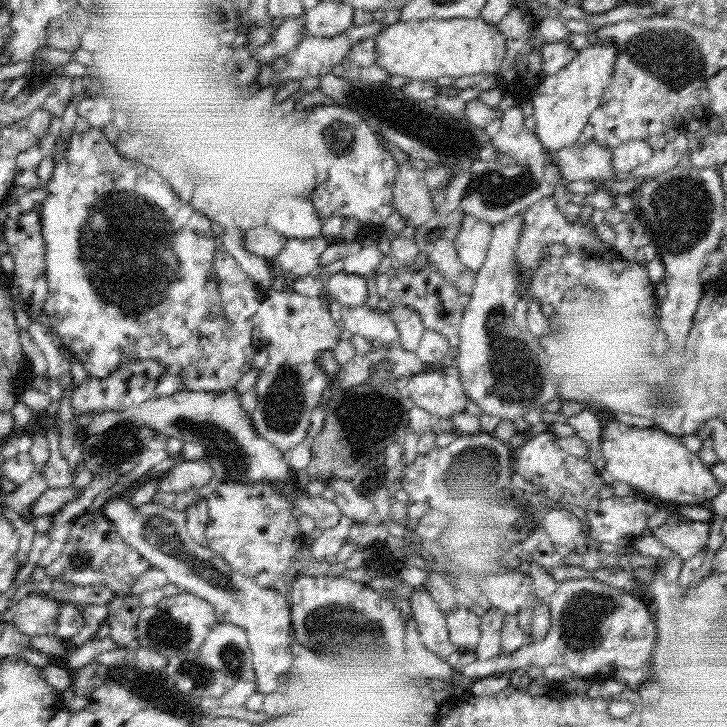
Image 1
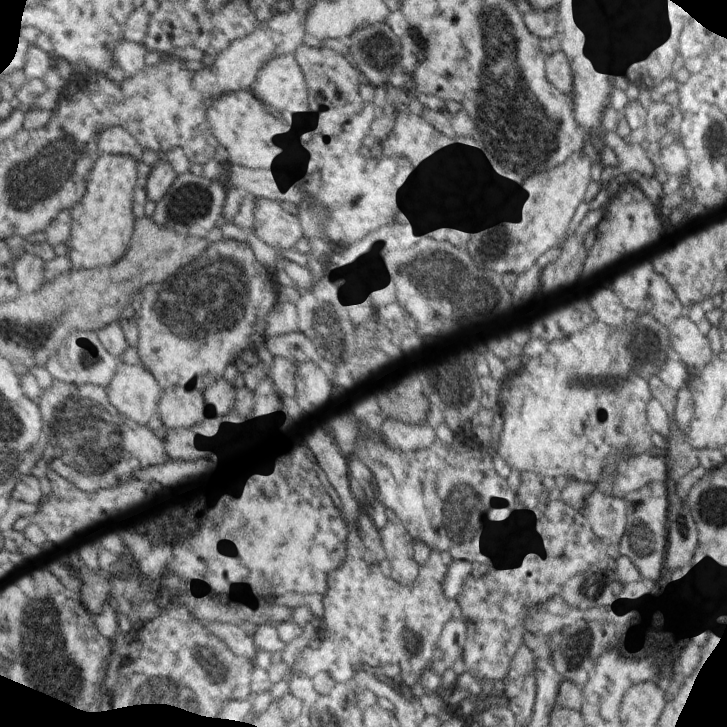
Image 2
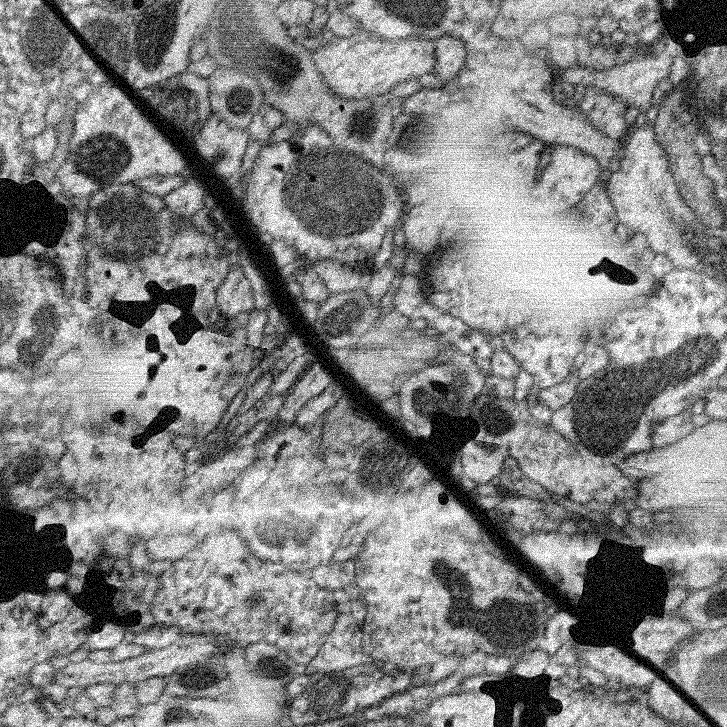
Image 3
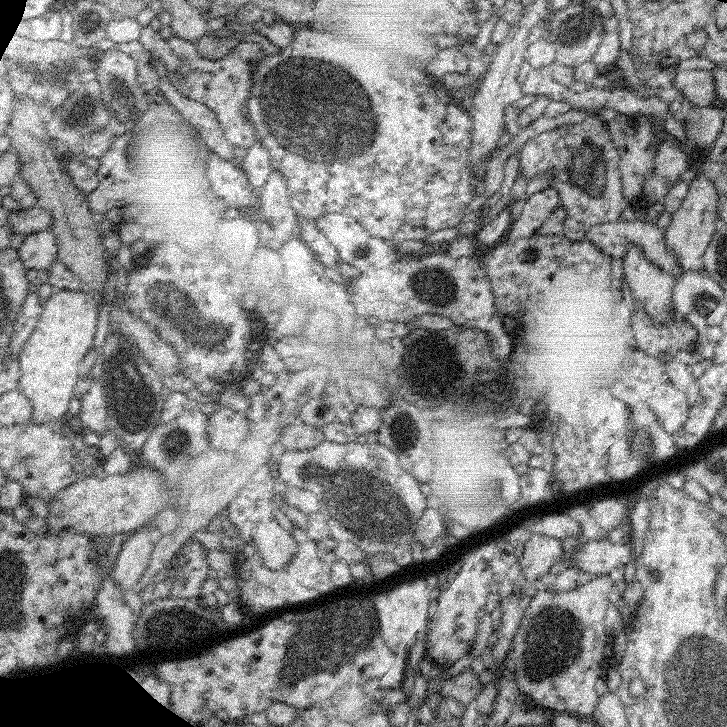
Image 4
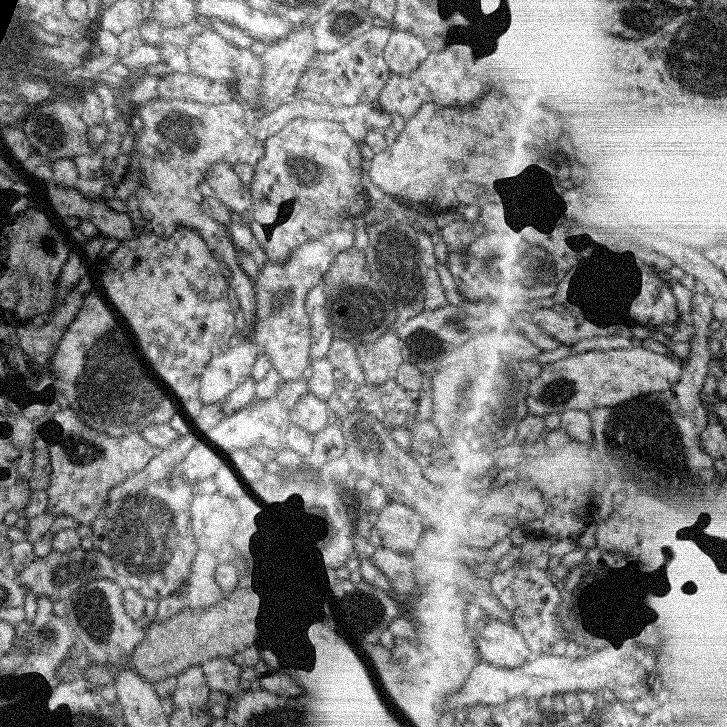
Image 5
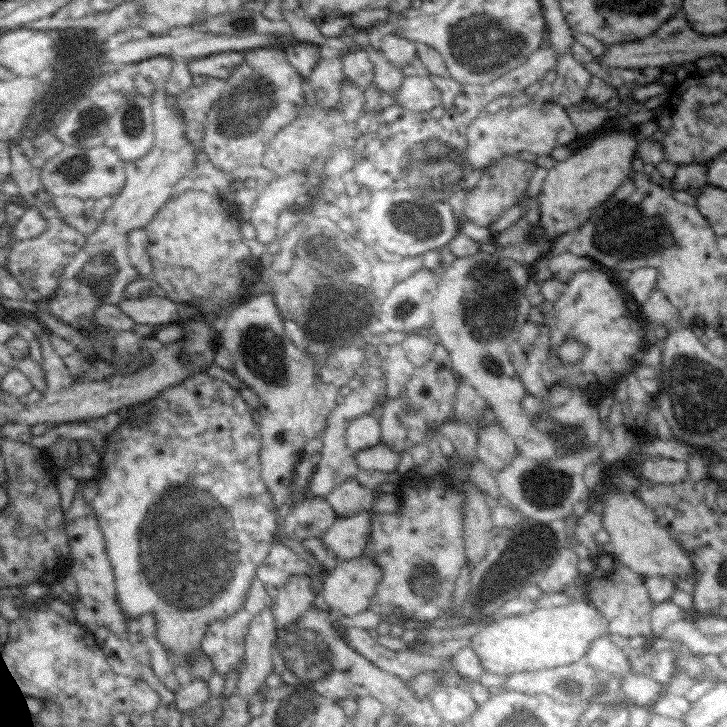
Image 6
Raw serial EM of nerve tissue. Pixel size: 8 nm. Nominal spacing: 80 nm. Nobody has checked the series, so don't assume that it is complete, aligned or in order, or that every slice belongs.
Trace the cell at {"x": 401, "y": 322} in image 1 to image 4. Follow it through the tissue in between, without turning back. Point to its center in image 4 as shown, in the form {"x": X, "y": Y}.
{"x": 366, "y": 393}

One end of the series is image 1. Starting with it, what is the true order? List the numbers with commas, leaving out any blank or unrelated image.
1, 6, 4, 5, 2, 3

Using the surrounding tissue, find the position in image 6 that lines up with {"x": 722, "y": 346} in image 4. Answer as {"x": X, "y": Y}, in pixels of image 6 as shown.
{"x": 124, "y": 83}

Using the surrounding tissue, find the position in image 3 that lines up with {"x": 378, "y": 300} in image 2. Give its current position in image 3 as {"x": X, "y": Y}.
{"x": 403, "y": 343}

